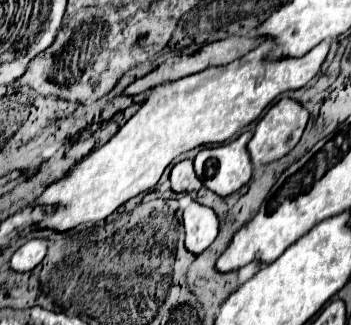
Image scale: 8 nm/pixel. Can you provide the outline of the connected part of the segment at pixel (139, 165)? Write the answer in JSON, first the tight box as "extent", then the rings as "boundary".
{"extent":[30,42,328,232],"boundary":[[[266,42],[228,66],[204,70],[204,74],[194,74],[180,82],[154,88],[110,142],[86,154],[64,178],[52,182],[34,202],[30,202],[30,206],[56,208],[54,214],[36,224],[36,230],[68,232],[80,224],[104,220],[130,198],[154,188],[176,156],[198,146],[230,140],[244,126],[258,120],[274,98],[306,86],[326,60],[328,46],[328,42],[322,42],[302,58],[264,62],[264,54],[268,54]]]}

